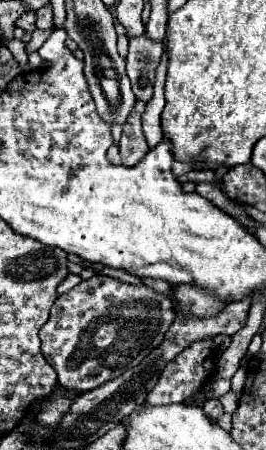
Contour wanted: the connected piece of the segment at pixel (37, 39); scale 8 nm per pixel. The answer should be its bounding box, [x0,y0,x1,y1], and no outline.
[28,27,56,51]

